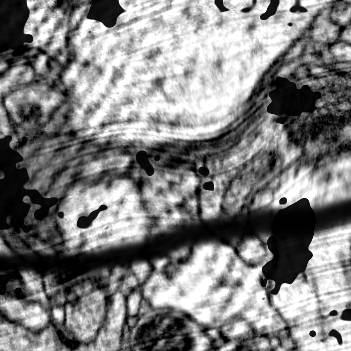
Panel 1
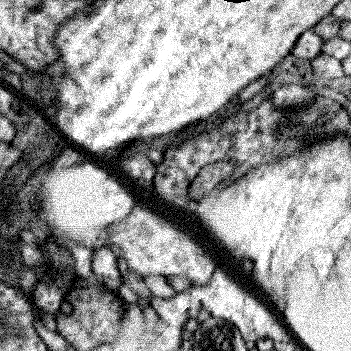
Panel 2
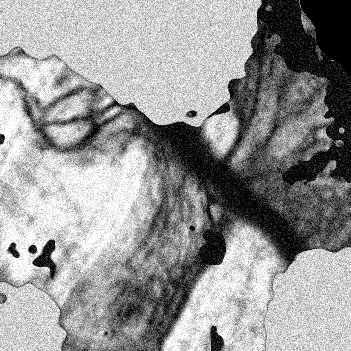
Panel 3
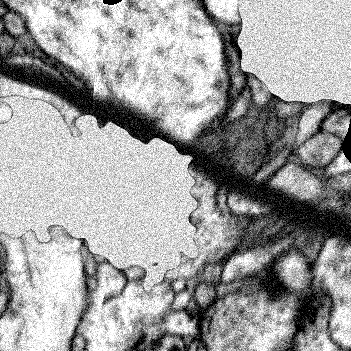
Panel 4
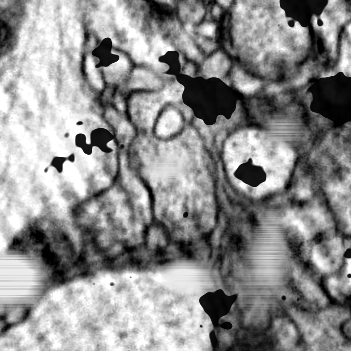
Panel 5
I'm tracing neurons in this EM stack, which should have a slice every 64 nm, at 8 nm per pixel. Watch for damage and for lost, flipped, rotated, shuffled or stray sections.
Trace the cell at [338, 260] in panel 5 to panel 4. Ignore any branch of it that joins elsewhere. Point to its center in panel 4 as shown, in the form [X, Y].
[319, 150]

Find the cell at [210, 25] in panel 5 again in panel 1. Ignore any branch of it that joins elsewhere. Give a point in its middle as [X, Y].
[219, 285]

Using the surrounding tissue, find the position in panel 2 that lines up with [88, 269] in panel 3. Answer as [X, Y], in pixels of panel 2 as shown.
[297, 162]

